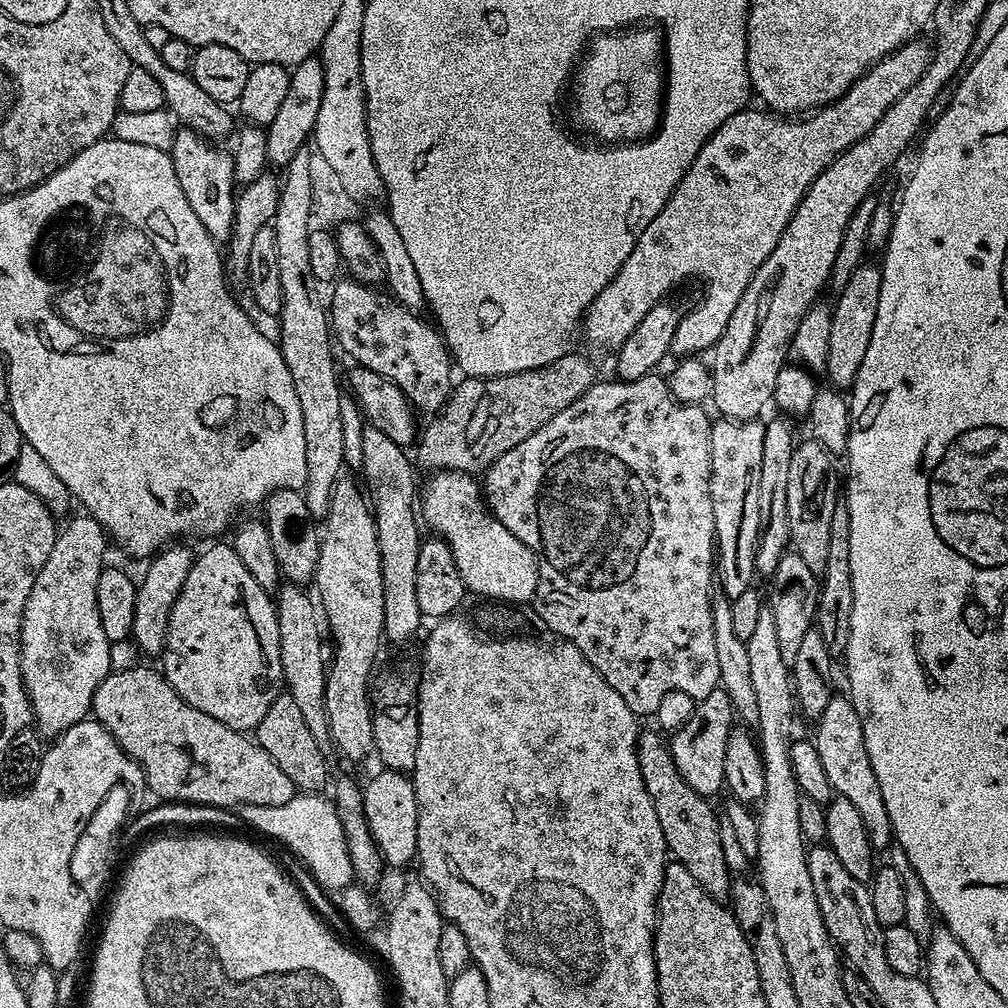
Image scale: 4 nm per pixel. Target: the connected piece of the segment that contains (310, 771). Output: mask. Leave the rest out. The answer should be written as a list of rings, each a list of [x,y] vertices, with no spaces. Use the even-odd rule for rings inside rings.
[[[287,694],[281,696],[272,703],[270,710],[266,710],[266,718],[258,722],[254,729],[254,739],[257,744],[278,762],[286,778],[294,782],[294,786],[304,794],[320,794],[325,790],[328,784],[328,760],[325,749],[314,742],[314,734],[310,734],[309,728],[306,727],[306,718],[302,718],[302,709],[299,708],[298,702]]]

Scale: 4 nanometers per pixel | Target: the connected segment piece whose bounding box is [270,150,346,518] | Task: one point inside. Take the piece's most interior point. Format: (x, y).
(306, 340)

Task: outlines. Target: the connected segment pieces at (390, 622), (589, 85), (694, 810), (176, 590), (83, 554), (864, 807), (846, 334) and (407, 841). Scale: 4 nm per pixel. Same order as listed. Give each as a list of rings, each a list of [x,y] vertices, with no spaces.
[[[366,424],[362,432],[362,464],[360,467],[366,498],[369,508],[375,518],[376,533],[378,534],[379,558],[382,566],[383,580],[383,628],[385,641],[394,644],[406,643],[418,630],[423,616],[418,606],[417,596],[417,564],[419,562],[419,552],[422,545],[420,538],[420,527],[414,503],[416,500],[416,488],[414,484],[414,469],[411,459],[404,454],[405,449],[401,445],[394,443],[388,435],[382,434],[377,427]]]
[[[628,26],[623,30],[613,30],[611,32],[601,32],[587,45],[582,59],[574,72],[574,79],[570,84],[570,96],[572,92],[572,104],[576,107],[576,116],[580,119],[580,124],[589,132],[592,137],[600,142],[607,142],[609,145],[622,144],[625,142],[635,142],[651,137],[656,131],[662,119],[662,93],[666,83],[666,57],[664,55],[664,37],[661,29],[656,26]]]
[[[654,732],[639,735],[636,757],[642,772],[643,784],[654,802],[655,814],[662,826],[669,853],[677,863],[684,865],[694,880],[711,897],[725,901],[731,895],[733,875],[722,849],[721,819],[705,797],[690,787],[674,764],[669,745]]]
[[[176,542],[165,547],[151,561],[152,564],[144,572],[144,577],[139,577],[136,589],[136,601],[134,602],[134,626],[130,637],[131,643],[136,643],[142,651],[153,658],[159,657],[164,650],[166,642],[166,630],[170,622],[170,610],[182,590],[182,584],[186,582],[186,576],[190,574],[190,568],[194,559],[194,552],[183,548],[183,543]]]
[[[87,514],[79,515],[74,517],[65,528],[63,525],[57,531],[54,550],[50,550],[50,558],[46,558],[42,570],[38,570],[38,578],[34,580],[34,590],[30,590],[30,598],[26,600],[26,610],[20,619],[20,669],[24,679],[24,688],[28,692],[28,702],[32,706],[35,727],[38,729],[41,737],[44,738],[55,738],[70,726],[74,726],[80,720],[85,719],[92,711],[92,696],[98,690],[98,686],[102,681],[108,677],[108,673],[113,671],[114,668],[114,663],[112,664],[113,645],[106,638],[104,631],[102,631],[102,618],[98,618],[98,598],[96,597],[98,574],[106,567],[106,560],[104,560],[106,533],[100,523],[92,516]]]
[[[833,695],[826,710],[822,710],[815,721],[814,743],[833,793],[846,798],[855,806],[862,817],[862,826],[866,826],[866,838],[870,838],[873,849],[884,850],[894,840],[890,814],[886,814],[882,790],[878,790],[878,778],[874,778],[874,766],[870,766],[870,754],[866,754],[866,738],[862,734],[858,710],[854,710],[851,699],[841,696]]]
[[[861,263],[850,276],[840,297],[832,304],[832,321],[830,322],[830,350],[822,369],[828,375],[827,383],[837,390],[851,389],[856,381],[858,366],[866,358],[870,346],[870,334],[874,334],[874,322],[878,318],[878,294],[882,290],[880,269],[874,263]]]
[[[380,770],[380,773],[362,788],[364,817],[370,826],[381,861],[392,868],[404,868],[416,860],[418,842],[418,802],[411,779],[403,772]]]

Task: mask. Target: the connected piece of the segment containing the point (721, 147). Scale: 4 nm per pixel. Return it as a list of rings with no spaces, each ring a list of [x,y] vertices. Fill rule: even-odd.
[[[917,38],[894,50],[886,58],[882,58],[873,68],[869,68],[863,76],[859,76],[846,90],[842,98],[838,98],[826,108],[815,109],[807,118],[789,118],[784,114],[773,114],[768,110],[755,112],[752,106],[744,111],[726,118],[718,130],[698,150],[694,162],[686,170],[686,174],[678,182],[678,186],[670,194],[666,206],[642,230],[630,258],[622,262],[622,270],[614,274],[614,278],[594,298],[594,302],[584,313],[582,321],[582,336],[596,348],[612,348],[619,350],[634,334],[638,322],[650,314],[655,304],[661,303],[664,296],[675,284],[688,280],[691,276],[702,281],[705,276],[712,276],[712,300],[708,300],[708,336],[717,344],[730,322],[730,314],[742,302],[742,294],[746,294],[746,286],[750,286],[750,278],[770,258],[770,250],[778,246],[778,238],[782,238],[782,230],[790,222],[798,202],[806,194],[806,190],[818,178],[818,174],[835,156],[854,142],[858,142],[890,110],[890,106],[902,94],[922,78],[930,59],[929,45],[923,44],[923,39]]]

